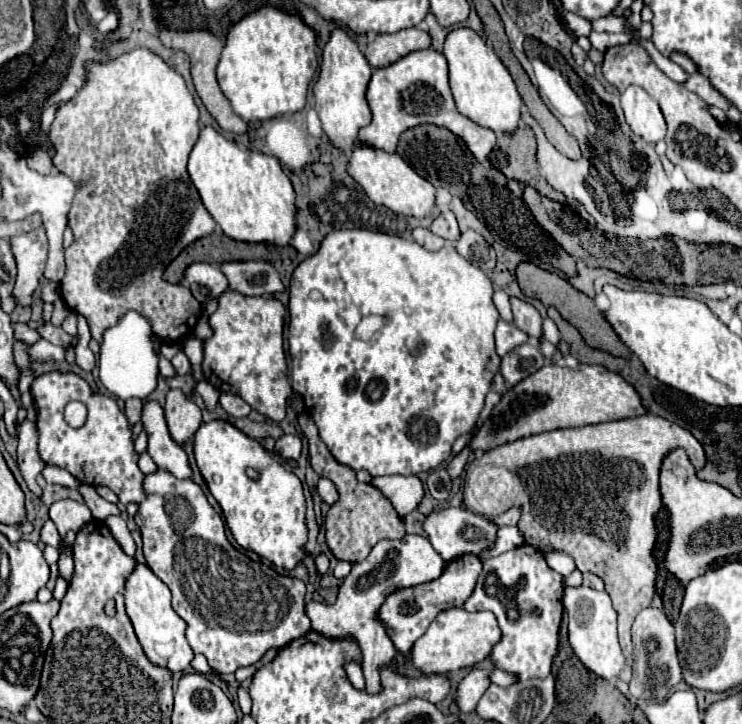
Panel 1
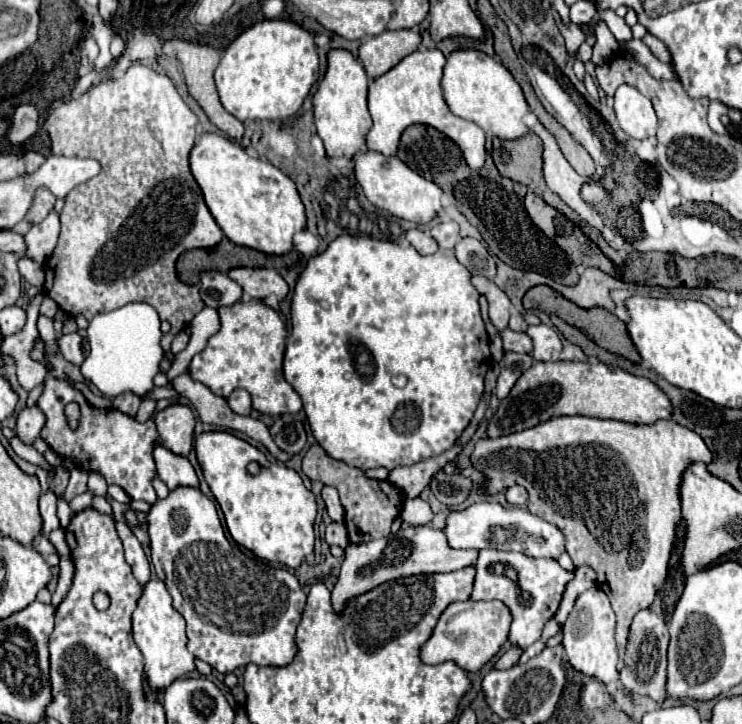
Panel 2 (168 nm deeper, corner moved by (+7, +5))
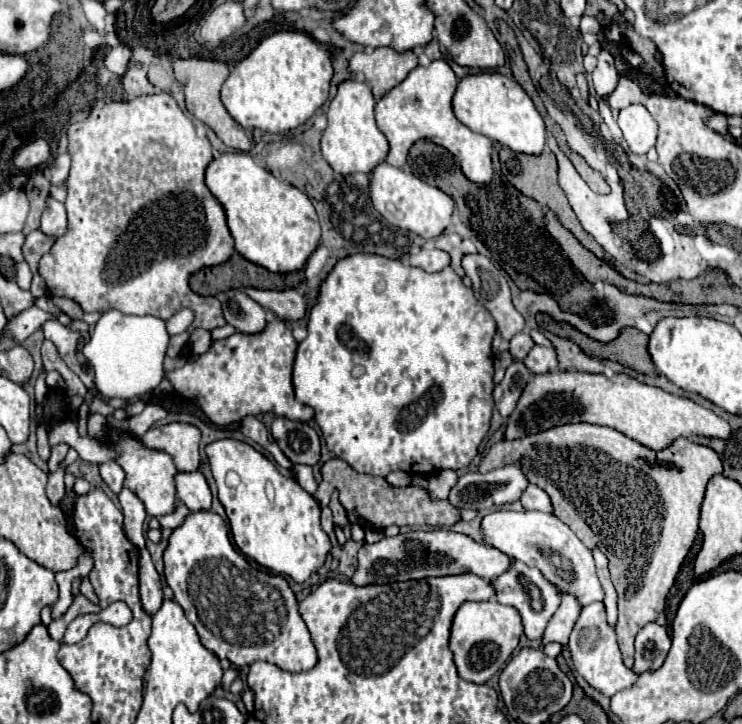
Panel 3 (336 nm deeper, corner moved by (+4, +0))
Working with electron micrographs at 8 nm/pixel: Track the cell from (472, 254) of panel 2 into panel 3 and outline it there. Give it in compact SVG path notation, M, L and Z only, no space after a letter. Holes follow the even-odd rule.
M468 254L462 258L462 268L472 280L472 292L478 302L492 314L498 324L498 332L504 340L522 332L524 318L512 304L512 294L504 276L486 256Z

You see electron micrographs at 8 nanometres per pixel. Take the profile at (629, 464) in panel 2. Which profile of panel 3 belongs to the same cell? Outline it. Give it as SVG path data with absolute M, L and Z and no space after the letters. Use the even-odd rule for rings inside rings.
M564 424L534 436L526 436L520 440L502 440L496 442L480 462L480 472L490 472L504 464L516 462L524 468L530 484L540 486L554 504L554 516L560 518L588 548L596 544L602 548L606 558L610 560L612 584L618 592L618 624L616 636L618 646L622 650L624 664L632 668L634 664L634 638L648 624L654 622L665 611L666 594L674 584L674 578L688 556L696 536L698 536L698 520L700 506L704 500L706 484L712 476L722 474L722 460L712 448L694 444L688 438L678 438L672 446L654 452L644 448L642 444L630 440L618 430L594 424ZM596 454L606 454L608 458L596 458ZM608 464L620 466L620 488L612 490L606 478L602 478L604 468ZM614 514L616 520L614 520Z

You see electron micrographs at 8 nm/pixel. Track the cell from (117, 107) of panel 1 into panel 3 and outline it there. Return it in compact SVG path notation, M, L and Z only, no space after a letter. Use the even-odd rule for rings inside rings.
M154 94L154 96L140 96L128 102L108 102L102 108L94 108L88 116L86 122L76 122L68 128L68 152L72 156L72 168L70 168L70 176L66 180L66 188L68 188L68 198L66 198L66 210L68 210L68 230L64 236L60 236L56 240L56 244L52 246L52 250L48 254L44 254L40 258L40 266L38 272L42 274L42 278L46 280L50 292L54 296L64 296L70 298L74 302L80 304L80 308L84 312L108 312L108 310L120 310L124 314L150 314L162 320L168 320L172 314L176 314L182 308L190 308L194 312L194 322L190 324L190 328L184 332L184 338L172 338L170 346L168 346L168 356L178 358L178 356L188 356L190 354L190 334L194 328L218 328L224 326L226 320L222 316L222 306L216 298L204 298L198 296L190 290L188 280L192 274L196 274L196 270L206 268L206 266L216 266L226 262L232 254L234 254L234 238L226 226L226 214L224 208L220 206L220 202L216 202L216 196L208 190L206 182L204 182L204 172L208 168L208 162L212 162L214 154L212 154L212 146L206 138L200 138L194 130L194 124L190 122L190 118L178 108L176 100L170 94ZM158 200L158 218L134 218L140 214L140 210L144 210L146 206L150 206L152 202Z

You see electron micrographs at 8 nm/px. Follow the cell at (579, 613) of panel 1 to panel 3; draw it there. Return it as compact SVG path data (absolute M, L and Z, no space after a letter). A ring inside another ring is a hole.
M592 602L590 606L582 608L582 614L570 634L570 654L576 672L600 694L612 698L616 692L630 688L638 674L630 668L624 666L618 644L616 644L616 634L606 622L606 608L604 602Z

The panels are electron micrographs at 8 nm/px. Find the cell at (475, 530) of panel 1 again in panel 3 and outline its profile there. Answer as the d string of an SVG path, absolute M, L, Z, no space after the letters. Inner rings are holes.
M500 510L484 516L482 534L486 542L504 554L528 564L536 566L548 582L552 582L560 594L572 594L580 606L588 606L590 602L604 600L604 590L598 582L592 552L578 540L578 536L556 516L544 512L514 512Z

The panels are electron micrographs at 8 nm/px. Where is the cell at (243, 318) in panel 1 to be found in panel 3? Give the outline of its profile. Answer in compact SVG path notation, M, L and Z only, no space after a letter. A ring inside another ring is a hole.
M274 318L260 334L248 336L236 332L226 340L216 340L206 354L194 362L186 362L182 368L166 372L166 378L176 392L194 400L220 428L238 422L248 414L258 416L260 412L272 412L288 420L310 422L314 418L314 410L298 402L292 388L296 348L298 342L294 340L288 324L280 318Z

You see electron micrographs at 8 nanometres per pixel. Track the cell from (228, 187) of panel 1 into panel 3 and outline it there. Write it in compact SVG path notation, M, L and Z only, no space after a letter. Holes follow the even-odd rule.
M228 152L214 158L206 170L206 186L224 206L228 228L236 240L236 252L248 258L248 262L256 262L266 270L286 274L286 272L302 270L310 254L320 246L320 224L308 196L296 186L288 186L282 180L274 178L266 168L258 166L250 154Z

